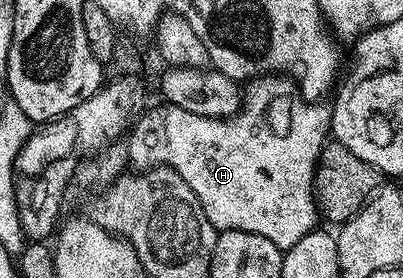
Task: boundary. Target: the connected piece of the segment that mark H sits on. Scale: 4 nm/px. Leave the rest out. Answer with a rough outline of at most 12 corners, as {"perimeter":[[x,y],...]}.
{"perimeter":[[255,78],[231,118],[154,106],[129,165],[171,166],[215,230],[285,252],[319,225],[331,107]]}

